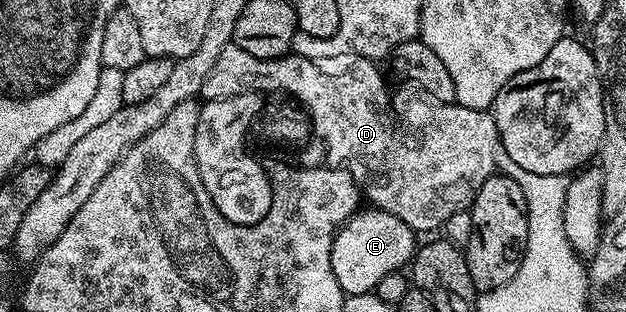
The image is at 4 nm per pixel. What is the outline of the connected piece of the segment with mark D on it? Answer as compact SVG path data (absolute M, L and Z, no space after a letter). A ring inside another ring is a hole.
M231 42L223 50L223 54L219 54L211 74L207 74L207 82L203 82L199 93L200 99L205 102L229 99L248 92L272 94L283 86L287 86L288 92L297 92L297 96L301 96L301 100L305 100L305 104L313 108L317 128L321 136L325 136L331 168L342 168L347 174L351 174L362 197L372 207L387 214L395 214L395 218L403 218L403 222L407 222L407 226L411 226L418 234L429 232L432 228L440 229L450 216L468 209L479 186L483 186L483 182L494 175L495 152L499 141L492 111L480 112L472 108L469 112L449 112L449 116L453 116L453 136L425 136L425 144L412 144L410 141L407 143L410 147L409 156L399 156L393 128L389 124L389 108L385 108L385 92L390 89L390 85L381 77L381 72L377 69L380 67L361 66L365 68L353 68L350 72L324 72L317 65L320 63L316 59L308 55L293 55L280 56L274 60L255 58L255 54L247 54L247 50Z

